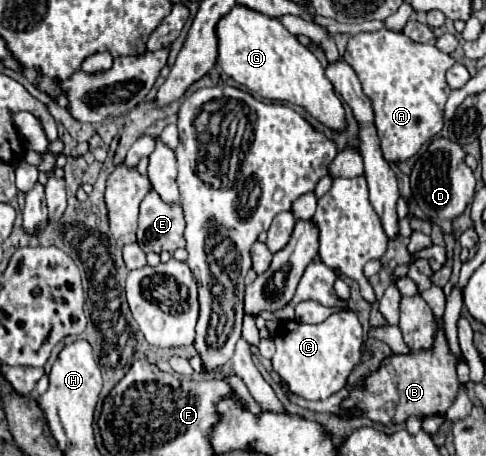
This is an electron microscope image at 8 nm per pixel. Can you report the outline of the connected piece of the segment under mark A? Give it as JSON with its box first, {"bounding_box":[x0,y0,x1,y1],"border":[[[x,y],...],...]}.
{"bounding_box":[343,28,455,164],"border":[[[385,28],[351,36],[343,60],[355,70],[363,84],[363,92],[373,102],[375,126],[387,162],[397,164],[409,160],[423,144],[429,144],[441,132],[443,106],[451,92],[445,82],[445,72],[455,64],[451,54],[431,44],[413,42],[401,32]]]}

